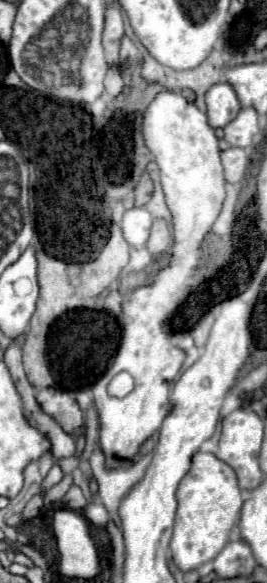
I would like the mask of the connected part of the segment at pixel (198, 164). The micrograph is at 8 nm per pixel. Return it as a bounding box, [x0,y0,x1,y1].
[93,89,225,467]

